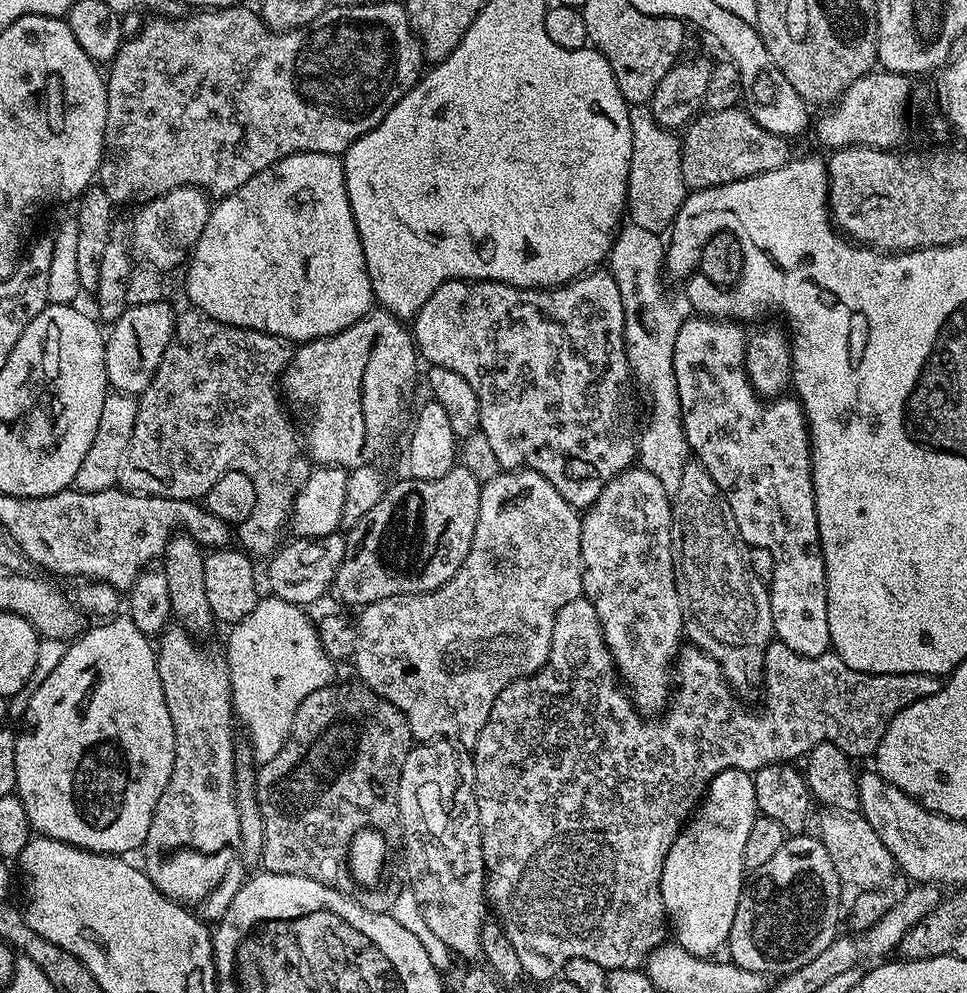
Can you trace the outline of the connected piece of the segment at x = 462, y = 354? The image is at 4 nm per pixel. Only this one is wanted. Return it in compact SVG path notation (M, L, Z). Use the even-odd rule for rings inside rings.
M593 270L562 284L558 288L515 288L493 280L447 280L418 310L411 321L410 331L416 341L419 355L424 356L433 368L454 370L454 374L462 374L466 382L478 394L478 414L480 415L480 431L486 434L490 447L494 450L494 458L498 458L501 469L515 470L529 468L542 474L577 510L587 510L602 494L604 487L618 474L633 467L638 460L638 424L632 421L632 404L628 401L628 380L633 379L632 368L627 362L627 350L623 336L623 308L621 291L608 270Z

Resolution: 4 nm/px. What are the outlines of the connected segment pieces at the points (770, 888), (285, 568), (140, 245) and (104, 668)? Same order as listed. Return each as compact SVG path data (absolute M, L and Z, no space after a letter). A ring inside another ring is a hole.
M789 835L782 850L755 869L757 880L749 879L740 894L726 952L731 962L743 970L784 977L818 958L838 935L842 885L826 846L815 835L808 835Z
M339 531L329 536L306 540L303 538L289 539L283 546L271 553L268 564L268 584L271 595L291 604L309 606L315 600L333 591L332 583L338 574L338 566L342 566L344 557L345 537ZM288 544L288 545L287 545ZM272 560L272 561L271 561Z
M182 186L166 194L145 200L139 205L136 217L130 223L130 247L132 255L139 263L149 264L161 270L176 268L189 259L196 247L210 211L209 197L201 188Z
M112 618L97 624L100 624L97 628L89 627L75 637L69 643L66 658L62 658L56 669L42 677L32 688L32 697L22 717L24 729L19 729L16 737L18 782L15 795L20 797L22 806L26 806L26 818L32 823L33 833L73 844L87 852L119 856L132 854L128 852L135 848L137 851L143 845L150 830L150 818L154 818L154 806L158 806L158 798L162 798L162 790L166 790L166 782L170 782L170 770L174 766L174 722L170 722L170 710L166 710L166 698L162 694L162 682L158 678L153 641L144 636L142 630L138 630L138 626L134 626L134 622L127 618Z

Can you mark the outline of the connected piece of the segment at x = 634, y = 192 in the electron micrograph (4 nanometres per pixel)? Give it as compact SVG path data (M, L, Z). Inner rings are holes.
M631 105L628 112L631 124L631 160L626 205L628 218L636 226L662 234L671 227L671 222L688 193L687 184L682 178L682 142L673 131L657 123L647 105Z

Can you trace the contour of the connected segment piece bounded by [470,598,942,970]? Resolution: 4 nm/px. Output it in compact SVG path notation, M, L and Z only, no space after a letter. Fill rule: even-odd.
M578 599L574 602L566 602L566 606L562 606L562 610L558 610L558 618L554 618L554 638L550 638L550 654L548 661L541 666L537 672L523 680L515 680L510 682L510 686L506 686L506 690L502 690L502 694L498 694L498 698L494 702L494 710L490 710L490 718L486 718L486 726L482 726L482 734L478 734L475 744L471 745L470 751L472 761L474 762L474 770L476 771L476 801L478 802L478 822L480 823L480 837L482 838L482 854L484 855L484 870L486 873L486 900L494 911L495 919L499 920L500 925L504 928L506 938L510 941L521 954L529 954L533 952L536 956L541 956L544 960L553 960L556 966L563 965L565 960L570 958L586 958L590 962L598 962L598 966L602 966L605 970L613 968L634 968L639 969L645 963L645 960L657 947L665 943L666 937L670 932L668 917L664 915L664 903L662 902L662 890L660 889L660 879L662 878L662 862L666 858L666 854L670 854L670 846L674 842L674 838L678 838L681 828L684 827L686 821L696 811L701 800L704 799L704 793L708 790L708 784L718 774L722 774L722 770L742 770L755 774L758 769L765 768L768 764L779 764L781 762L796 762L807 757L808 751L817 748L820 744L833 744L838 746L838 750L842 750L849 758L857 758L856 756L871 757L875 753L876 748L882 742L882 734L886 734L886 726L890 726L890 722L902 710L906 710L906 706L910 706L914 702L918 702L922 698L930 698L930 694L938 694L942 683L941 677L931 676L930 674L918 674L911 672L910 674L870 674L869 672L859 672L850 666L846 666L846 662L842 662L842 658L835 652L829 650L823 652L820 656L799 656L794 654L794 650L790 650L790 646L779 642L773 642L768 645L766 654L764 655L764 682L762 685L762 697L764 696L764 712L751 712L747 708L745 701L737 696L728 683L724 680L724 675L720 672L720 664L714 662L714 658L710 658L700 648L695 646L681 647L680 655L677 656L674 665L674 676L680 679L680 685L675 685L674 691L670 696L670 703L666 709L666 714L659 718L649 719L647 722L642 713L632 705L632 698L622 687L622 681L616 670L616 663L612 660L610 650L604 641L602 634L602 626L596 617L594 606L586 599Z

